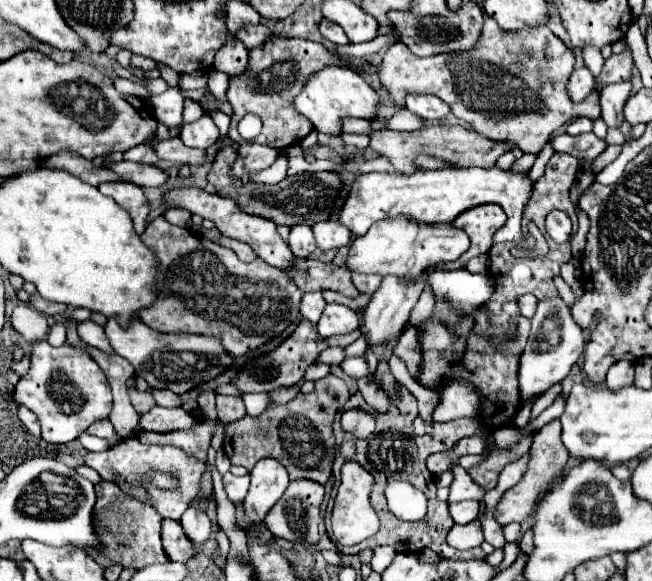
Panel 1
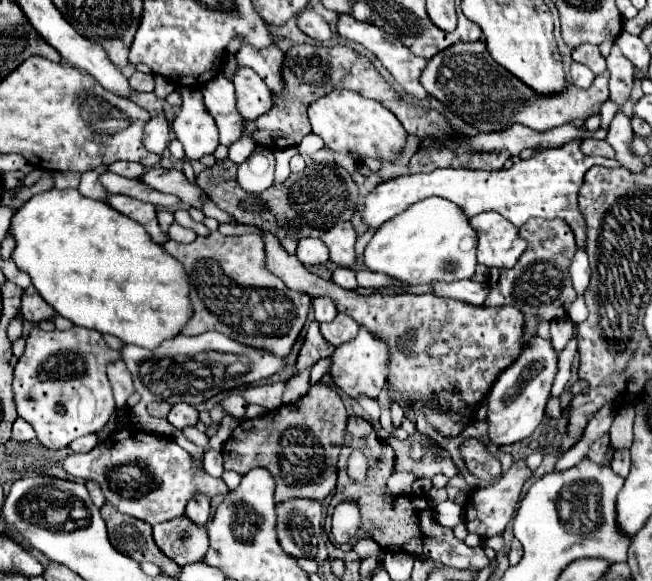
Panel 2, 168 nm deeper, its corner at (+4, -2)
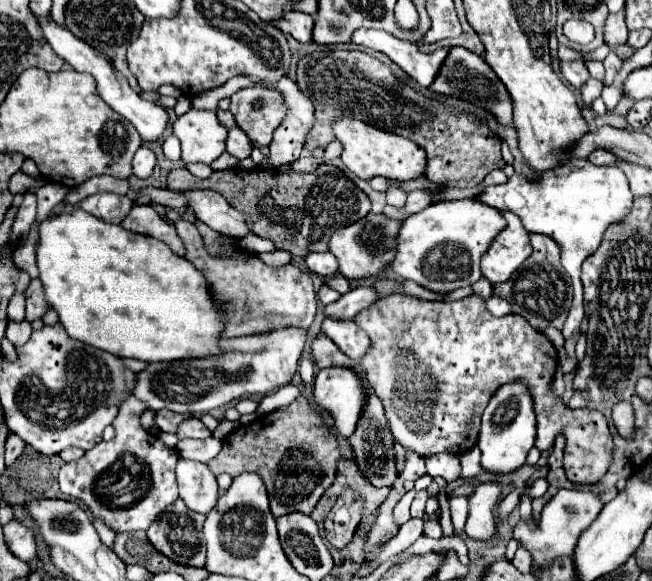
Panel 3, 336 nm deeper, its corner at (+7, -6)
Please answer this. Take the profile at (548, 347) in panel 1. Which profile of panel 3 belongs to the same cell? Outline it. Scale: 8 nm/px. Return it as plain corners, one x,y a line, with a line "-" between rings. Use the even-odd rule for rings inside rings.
511,382
499,388
483,412
477,448
481,450
481,468
491,474
511,474
525,464
529,450
535,444
535,412
531,394
521,382

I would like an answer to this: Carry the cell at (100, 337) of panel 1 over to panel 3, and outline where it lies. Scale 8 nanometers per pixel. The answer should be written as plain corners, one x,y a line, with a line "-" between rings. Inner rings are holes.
133,396
123,400
113,422
115,438
97,444
87,450
83,458
67,462
59,470
61,492
79,500
85,510
101,518
113,532
147,530
159,518
159,512
171,506
179,496
175,482
175,464
179,456
143,430
139,418
147,408
143,400

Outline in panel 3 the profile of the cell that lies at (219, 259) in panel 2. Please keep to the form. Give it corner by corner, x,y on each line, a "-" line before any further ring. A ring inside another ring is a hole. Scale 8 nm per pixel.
177,220
173,222
185,248
187,260
193,262
211,284
211,292
215,300
219,300
219,308
227,318
225,338
237,338
247,334
269,332
287,324
311,324
317,310
317,298
313,290
313,282
309,274
297,266
287,264
281,268
265,266
255,254
241,252
235,258
211,258
203,246
203,240
195,228
195,224

